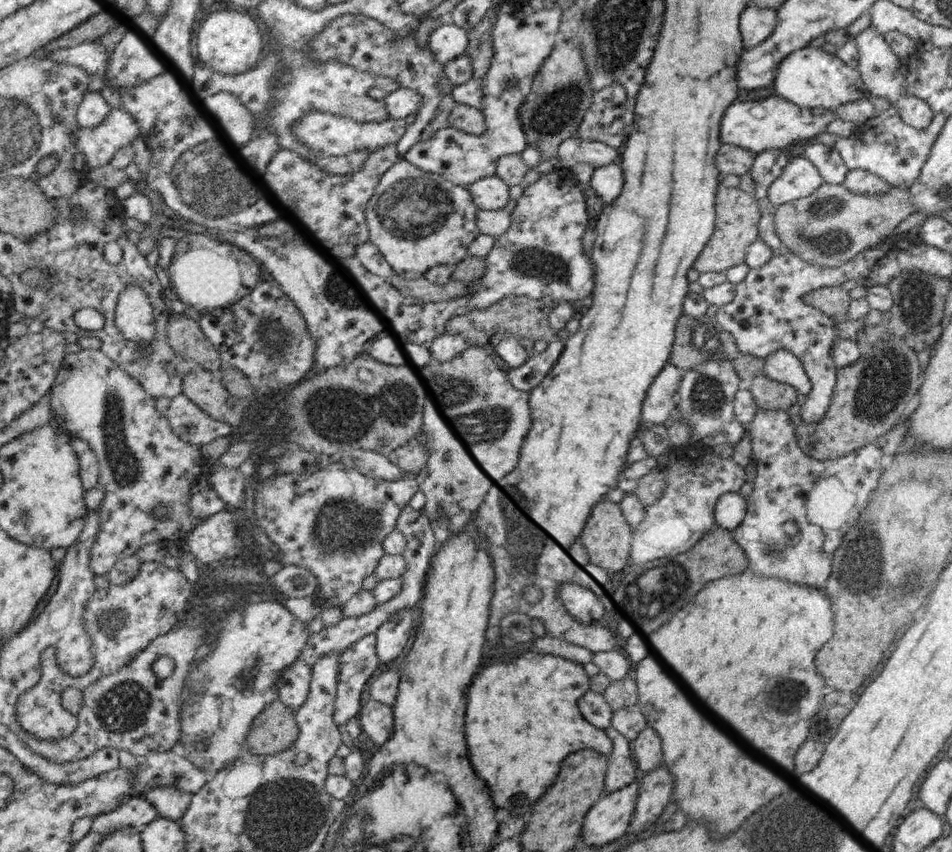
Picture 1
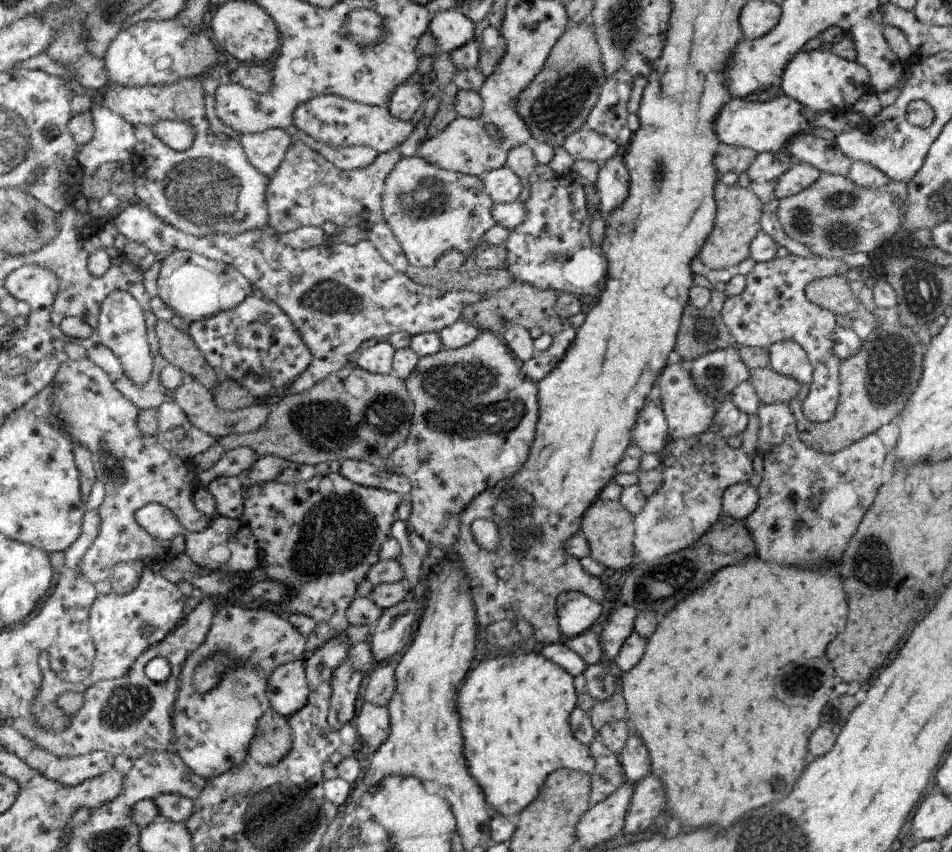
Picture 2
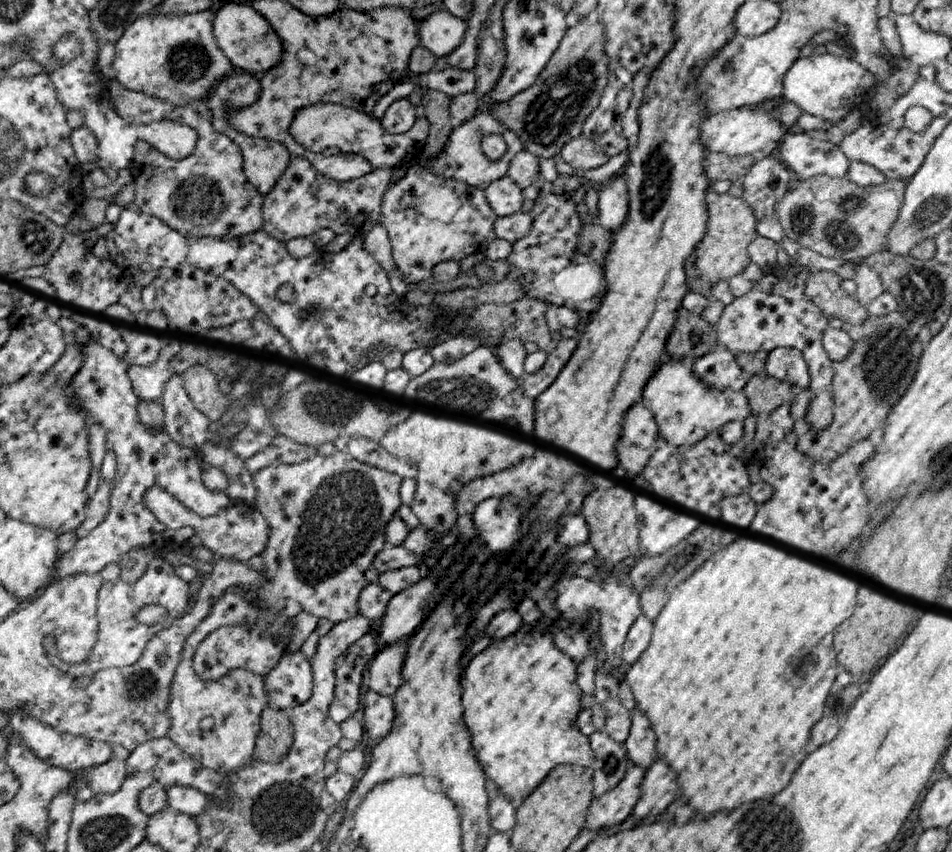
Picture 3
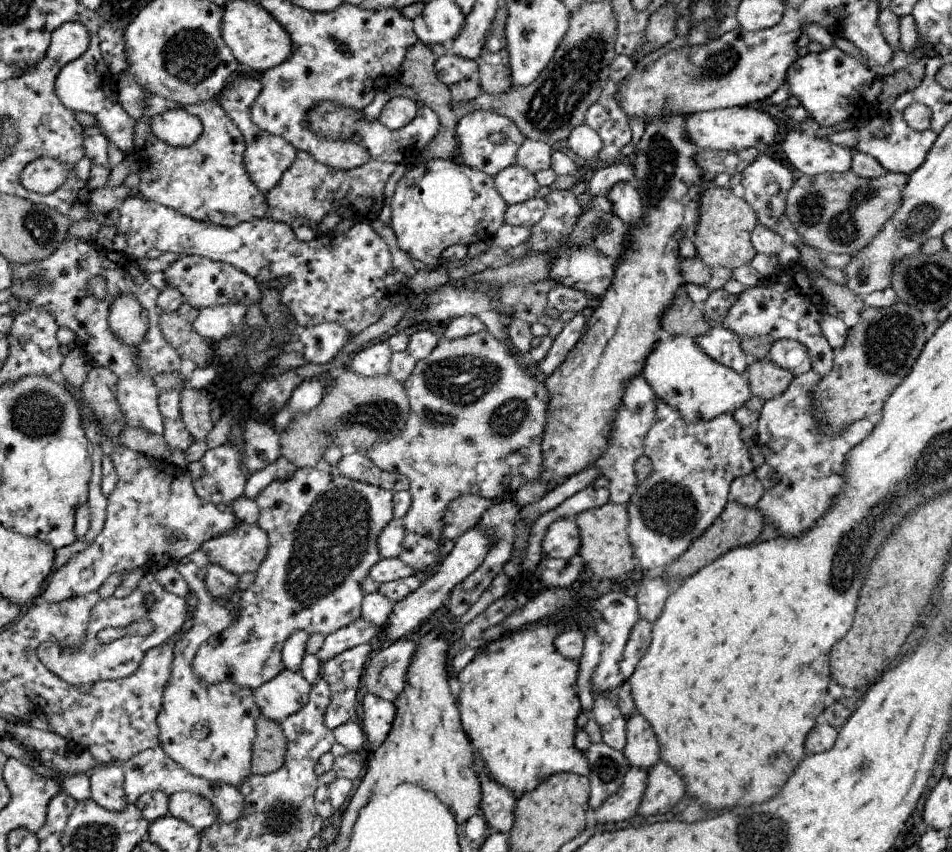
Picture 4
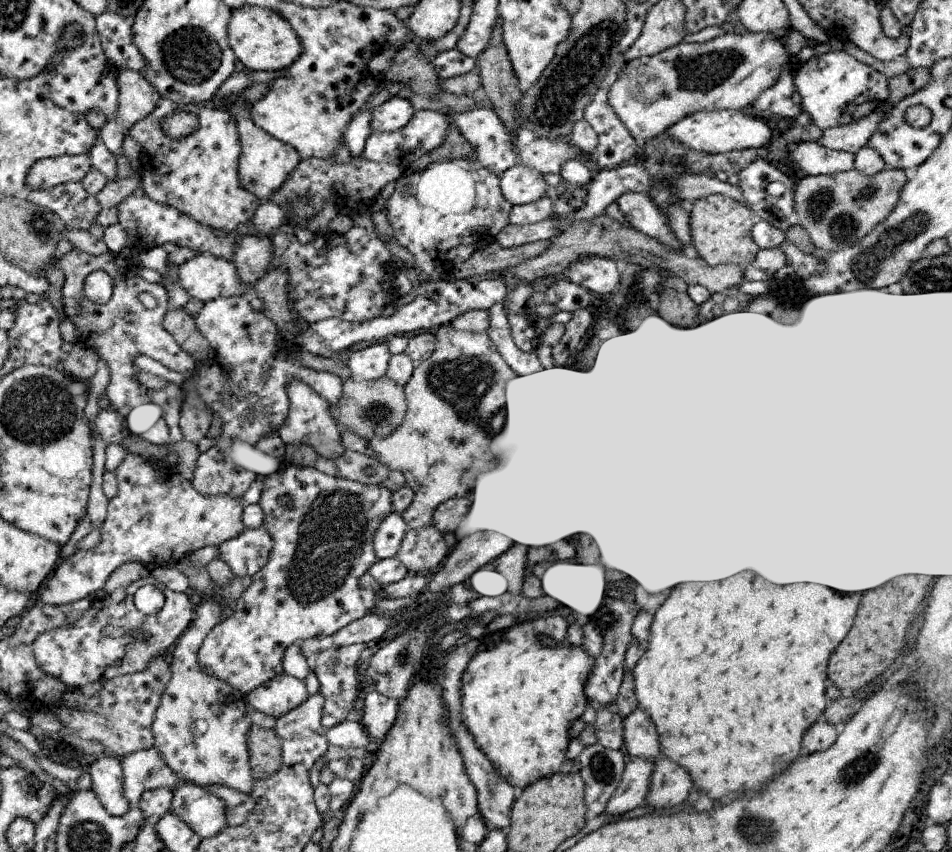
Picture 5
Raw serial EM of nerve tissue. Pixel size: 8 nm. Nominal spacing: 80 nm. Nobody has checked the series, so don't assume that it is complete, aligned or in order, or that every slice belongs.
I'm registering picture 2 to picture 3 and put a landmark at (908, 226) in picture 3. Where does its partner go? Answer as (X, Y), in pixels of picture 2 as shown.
(909, 222)

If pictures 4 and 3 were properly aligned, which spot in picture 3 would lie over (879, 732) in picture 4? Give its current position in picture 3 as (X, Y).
(883, 722)

